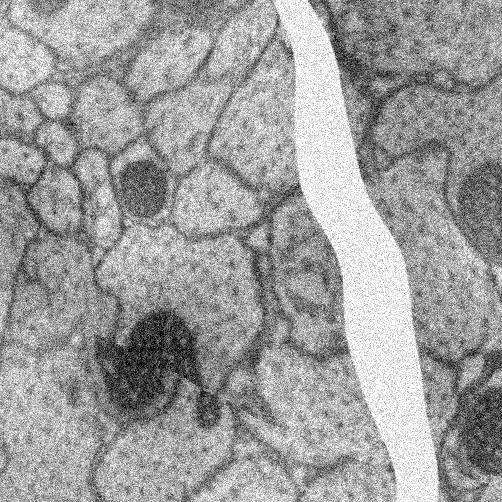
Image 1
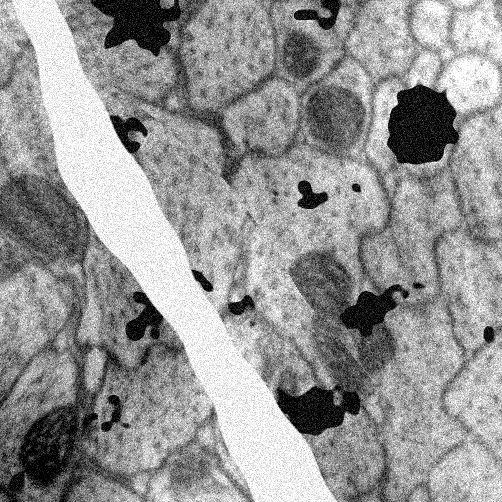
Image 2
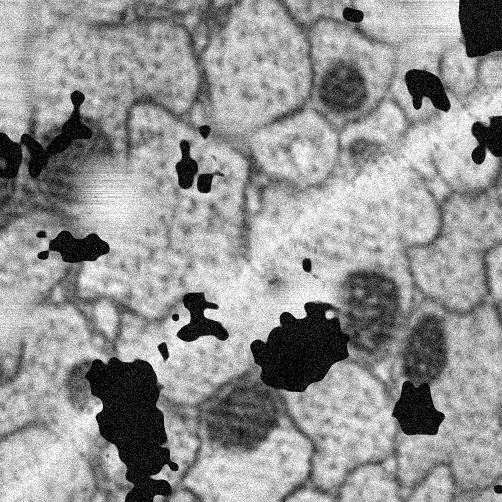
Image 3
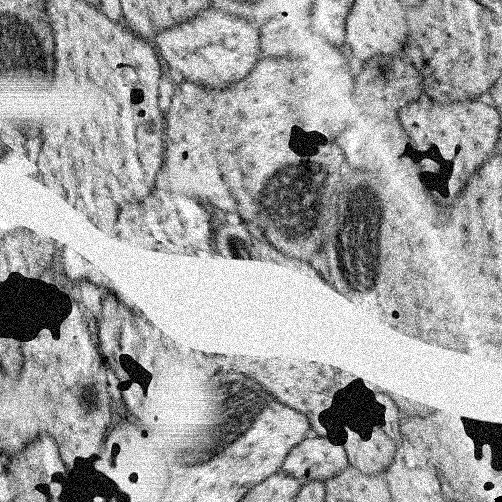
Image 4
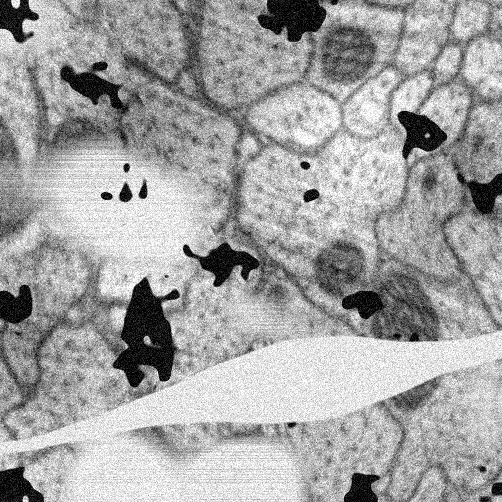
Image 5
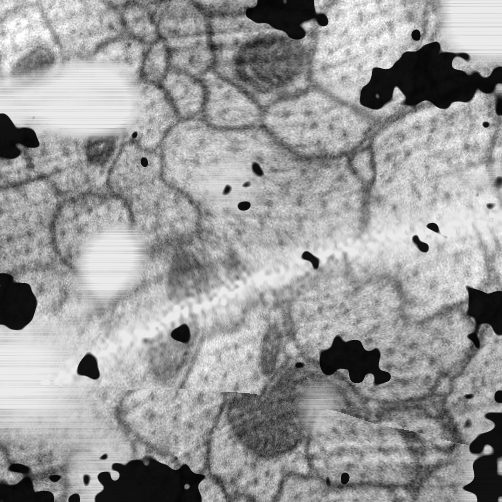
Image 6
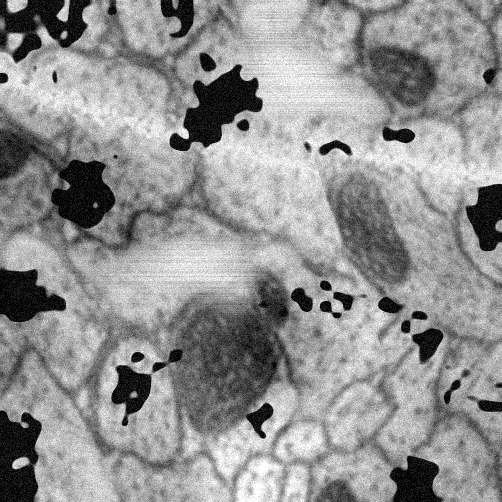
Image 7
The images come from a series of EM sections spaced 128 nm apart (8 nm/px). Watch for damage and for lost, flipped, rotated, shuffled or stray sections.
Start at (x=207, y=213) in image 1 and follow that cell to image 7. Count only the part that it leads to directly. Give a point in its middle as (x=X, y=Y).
(x=220, y=57)

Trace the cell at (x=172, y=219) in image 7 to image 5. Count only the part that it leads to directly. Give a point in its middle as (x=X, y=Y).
(x=226, y=309)

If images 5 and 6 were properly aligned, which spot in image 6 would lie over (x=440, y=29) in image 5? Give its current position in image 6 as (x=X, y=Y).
(x=163, y=49)

